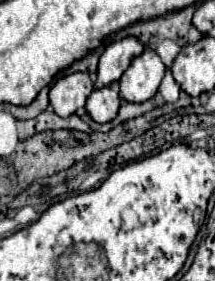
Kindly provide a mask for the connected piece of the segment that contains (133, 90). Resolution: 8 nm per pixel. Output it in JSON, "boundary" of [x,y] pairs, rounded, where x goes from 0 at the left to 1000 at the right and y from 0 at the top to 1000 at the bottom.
{"boundary":[[[674,171],[665,192],[647,192],[609,221],[609,235],[572,256],[553,285],[563,299],[553,342],[591,363],[637,363],[637,370],[712,349],[721,327],[740,320],[740,299],[767,256],[777,242],[730,199],[730,185],[702,171]]]}

